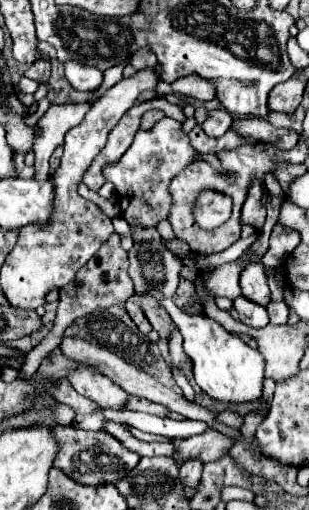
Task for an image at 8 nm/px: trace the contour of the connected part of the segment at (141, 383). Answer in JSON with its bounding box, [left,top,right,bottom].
[61,339,243,441]

